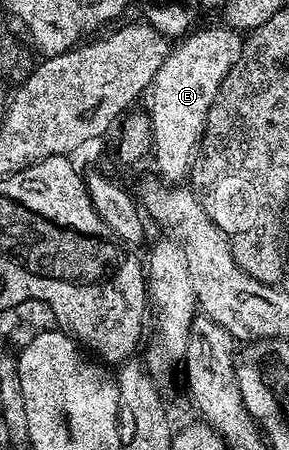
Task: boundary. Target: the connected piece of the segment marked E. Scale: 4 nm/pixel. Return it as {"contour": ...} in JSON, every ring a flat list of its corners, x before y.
{"contour":[[198,28,190,32,170,50,167,59,163,59,163,67,159,67,153,80,153,98,147,106,153,132,151,157,157,160,160,180,166,183,184,182,181,180,192,174,193,161,201,148,201,136,205,133,207,111,211,111,211,103,215,103,215,95,223,79,241,58,242,34,236,29,220,28]]}

